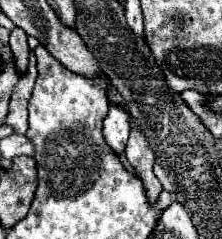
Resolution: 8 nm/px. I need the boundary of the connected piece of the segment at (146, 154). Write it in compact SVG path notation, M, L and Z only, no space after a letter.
M130 120L130 138L126 144L126 160L130 162L130 166L134 168L134 172L142 178L150 200L156 200L162 186L158 182L158 178L152 174L152 164L154 164L154 152L148 146L146 136L140 132L140 128Z

